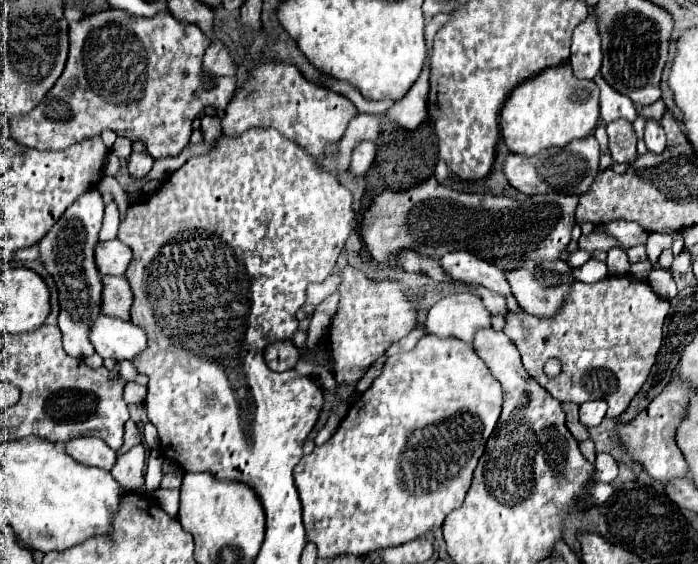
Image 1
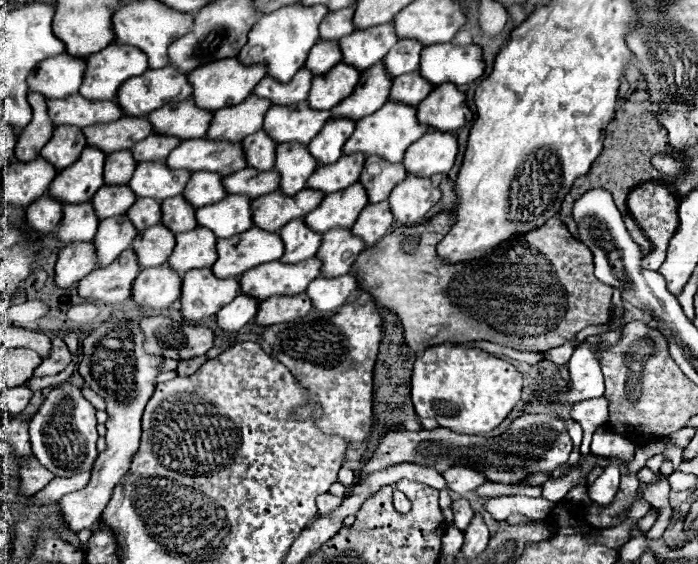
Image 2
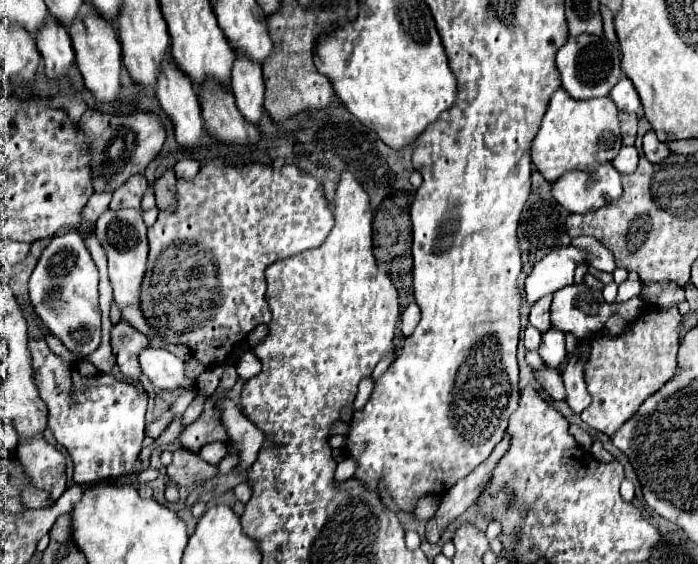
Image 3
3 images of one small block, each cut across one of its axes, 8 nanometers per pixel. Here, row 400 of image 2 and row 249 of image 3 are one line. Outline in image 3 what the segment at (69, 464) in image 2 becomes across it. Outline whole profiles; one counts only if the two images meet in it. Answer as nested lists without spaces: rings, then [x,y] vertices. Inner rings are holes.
[[[68,230],[62,236],[54,236],[50,244],[44,248],[42,256],[38,258],[38,264],[30,276],[30,302],[34,304],[36,314],[42,318],[44,326],[62,340],[62,344],[68,350],[74,350],[76,346],[92,348],[96,350],[100,344],[100,304],[98,304],[98,268],[86,248],[84,234],[80,230]]]

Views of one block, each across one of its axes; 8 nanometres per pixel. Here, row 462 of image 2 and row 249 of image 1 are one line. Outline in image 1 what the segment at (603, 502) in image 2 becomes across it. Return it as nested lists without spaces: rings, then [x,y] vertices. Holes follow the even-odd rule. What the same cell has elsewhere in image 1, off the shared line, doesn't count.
[[[612,248],[608,250],[608,258],[606,258],[606,266],[608,266],[608,272],[612,276],[624,276],[624,274],[630,274],[630,262],[628,262],[628,256],[622,248]]]

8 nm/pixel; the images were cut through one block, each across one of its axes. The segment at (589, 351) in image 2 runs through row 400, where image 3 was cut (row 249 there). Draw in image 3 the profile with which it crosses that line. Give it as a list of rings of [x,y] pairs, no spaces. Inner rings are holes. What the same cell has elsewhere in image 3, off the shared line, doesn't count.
[[[574,246],[558,248],[538,260],[532,272],[524,280],[524,298],[528,304],[534,304],[542,296],[556,292],[574,282],[574,270],[580,262],[586,262],[582,250]]]

